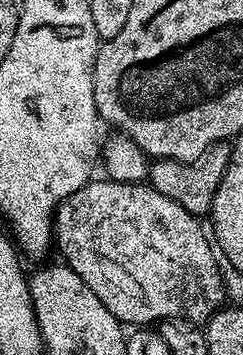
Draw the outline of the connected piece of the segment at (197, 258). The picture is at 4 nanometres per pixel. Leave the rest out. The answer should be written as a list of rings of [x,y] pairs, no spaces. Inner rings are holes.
[[[90,180],[83,188],[79,188],[79,192],[67,196],[58,205],[57,213],[53,220],[53,232],[56,249],[61,249],[61,254],[65,257],[62,258],[64,265],[71,267],[81,277],[83,284],[87,284],[87,288],[91,288],[91,292],[95,292],[95,296],[99,296],[99,300],[103,300],[103,304],[107,304],[107,312],[111,312],[111,316],[115,316],[122,324],[134,322],[132,324],[134,327],[145,328],[150,324],[157,324],[162,320],[171,318],[183,318],[186,322],[194,324],[208,323],[209,317],[222,309],[224,302],[221,301],[225,298],[225,282],[221,279],[220,268],[217,267],[218,255],[215,253],[214,243],[211,241],[206,227],[205,230],[201,227],[202,219],[196,214],[187,212],[187,208],[182,208],[180,204],[175,204],[175,200],[163,196],[163,192],[154,190],[148,184],[111,182],[108,180],[97,181]]]

